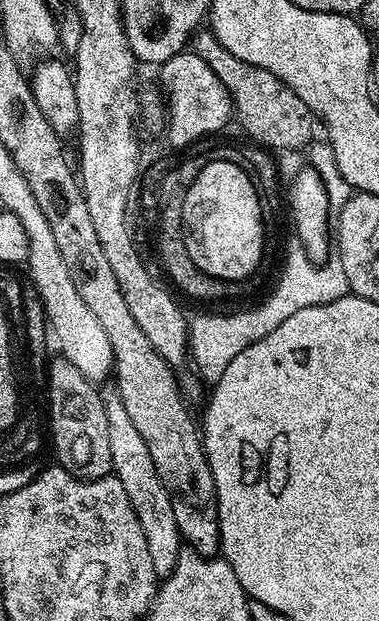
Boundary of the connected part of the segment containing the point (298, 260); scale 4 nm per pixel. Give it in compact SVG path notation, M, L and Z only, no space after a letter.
M301 249L290 251L286 255L286 264L282 267L282 276L274 287L274 292L259 307L251 311L234 311L231 315L198 315L188 323L188 359L198 370L198 375L207 385L220 381L224 369L232 362L232 357L244 353L248 345L260 341L280 321L288 321L292 313L300 313L300 309L308 309L312 305L324 305L345 295L351 294L348 277L344 277L344 269L336 261L319 264L308 259Z

